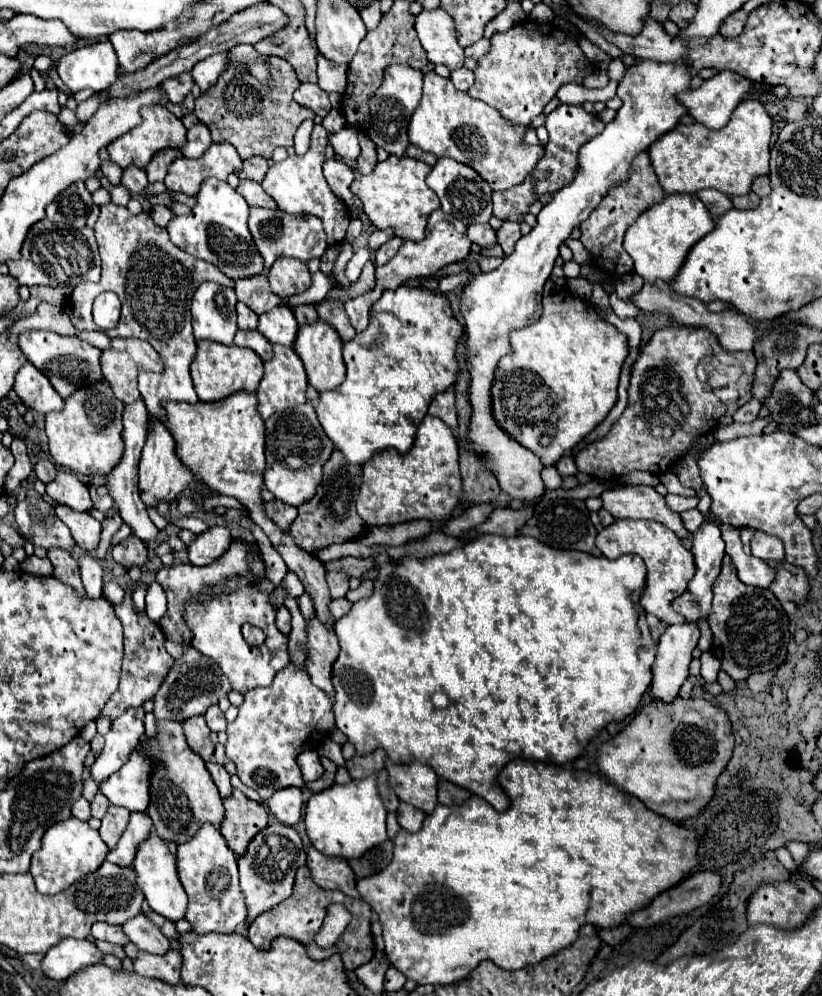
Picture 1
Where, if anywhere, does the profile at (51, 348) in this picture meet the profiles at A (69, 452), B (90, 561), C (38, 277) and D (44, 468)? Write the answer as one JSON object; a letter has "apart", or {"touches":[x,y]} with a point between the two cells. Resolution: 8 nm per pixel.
{"A":{"touches":[82,386]},"B":"apart","C":"apart","D":"apart"}

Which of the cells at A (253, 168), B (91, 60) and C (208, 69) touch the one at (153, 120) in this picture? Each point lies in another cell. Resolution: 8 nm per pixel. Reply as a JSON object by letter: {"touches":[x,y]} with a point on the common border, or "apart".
{"A":"apart","B":"apart","C":"apart"}

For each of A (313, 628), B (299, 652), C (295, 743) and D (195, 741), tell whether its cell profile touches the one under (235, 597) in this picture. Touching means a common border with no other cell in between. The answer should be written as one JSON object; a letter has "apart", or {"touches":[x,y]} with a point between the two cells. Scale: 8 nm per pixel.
{"A":"apart","B":{"touches":[287,648]},"C":{"touches":[272,680]},"D":"apart"}

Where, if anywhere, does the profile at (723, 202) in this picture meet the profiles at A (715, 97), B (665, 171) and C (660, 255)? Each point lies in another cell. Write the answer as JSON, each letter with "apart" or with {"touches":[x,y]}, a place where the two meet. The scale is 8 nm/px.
{"A":"apart","B":{"touches":[714,189]},"C":{"touches":[704,205]}}

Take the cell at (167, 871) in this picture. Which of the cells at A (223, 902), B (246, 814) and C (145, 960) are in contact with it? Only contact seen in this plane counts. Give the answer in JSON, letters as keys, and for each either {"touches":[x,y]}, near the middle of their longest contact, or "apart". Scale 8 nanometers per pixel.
{"A":{"touches":[182,886]},"B":"apart","C":"apart"}

